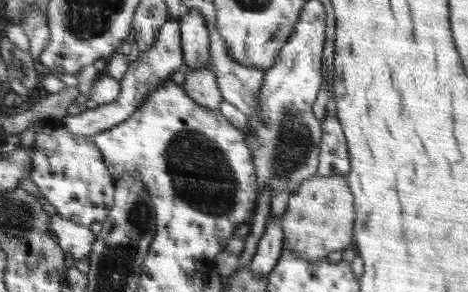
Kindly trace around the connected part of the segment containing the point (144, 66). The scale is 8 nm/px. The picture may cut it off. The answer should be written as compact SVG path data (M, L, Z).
M168 19L164 25L160 26L160 31L156 35L153 47L144 55L132 63L121 79L120 95L116 101L99 105L96 108L87 108L86 111L76 115L67 115L60 119L60 127L74 137L94 137L102 131L112 129L128 119L140 107L140 102L148 96L158 84L170 80L172 74L184 66L184 55L180 39L179 19Z

